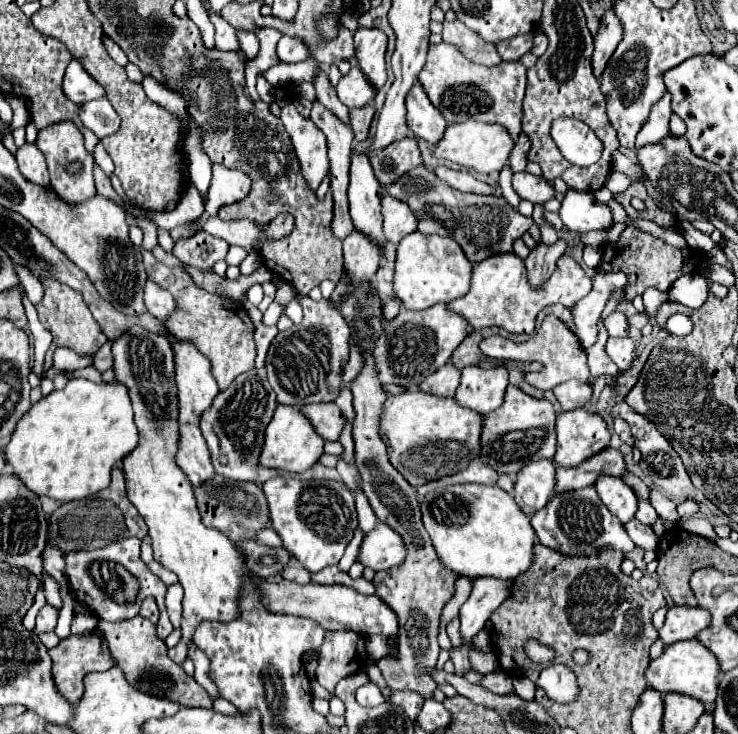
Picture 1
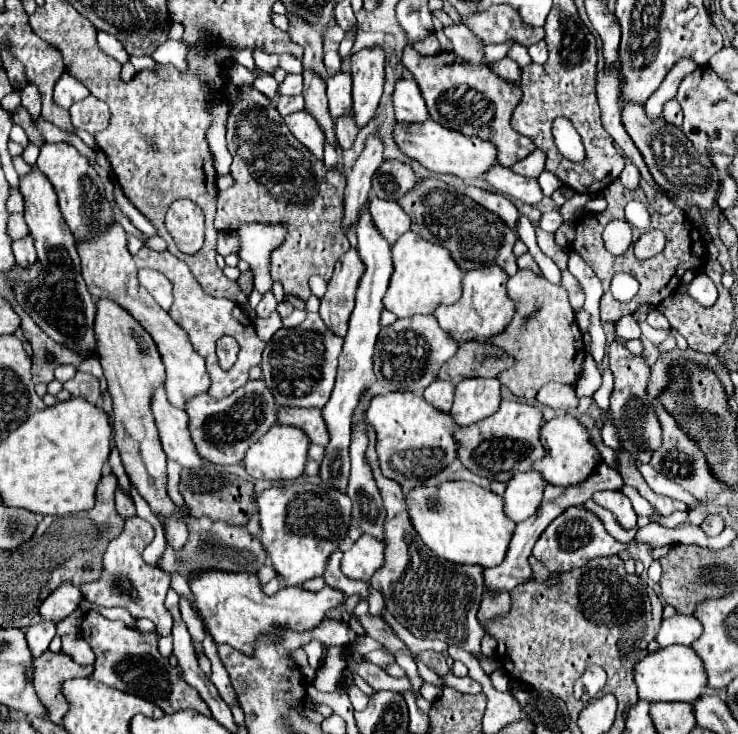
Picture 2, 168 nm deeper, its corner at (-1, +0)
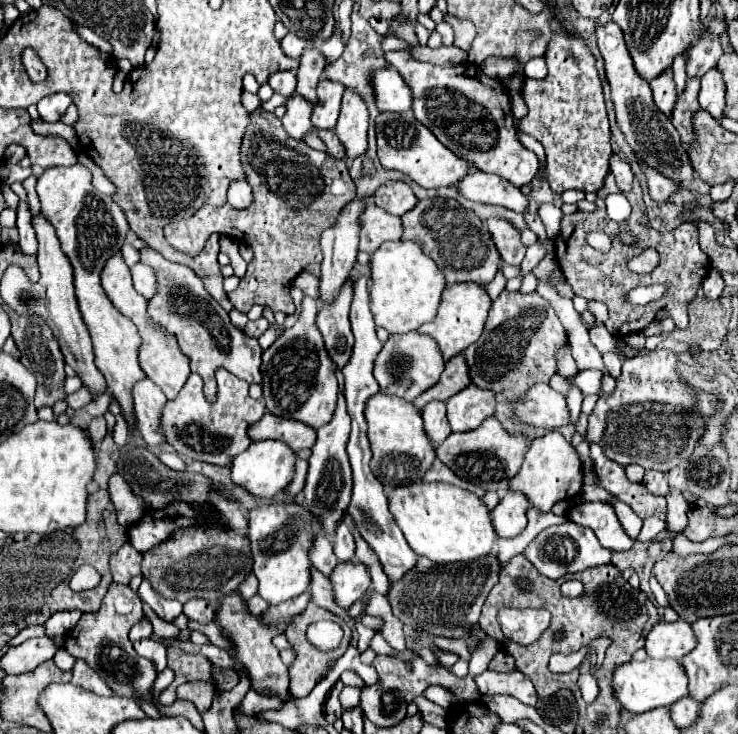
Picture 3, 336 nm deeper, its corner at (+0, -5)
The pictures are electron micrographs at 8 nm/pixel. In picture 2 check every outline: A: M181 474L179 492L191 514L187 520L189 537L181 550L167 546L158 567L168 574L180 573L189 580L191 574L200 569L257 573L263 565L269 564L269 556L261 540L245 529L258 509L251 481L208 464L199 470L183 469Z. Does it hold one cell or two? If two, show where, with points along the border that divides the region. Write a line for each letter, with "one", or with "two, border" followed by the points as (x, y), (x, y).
A: two, border (191, 516), (203, 515), (211, 520), (222, 520), (227, 524), (244, 527)

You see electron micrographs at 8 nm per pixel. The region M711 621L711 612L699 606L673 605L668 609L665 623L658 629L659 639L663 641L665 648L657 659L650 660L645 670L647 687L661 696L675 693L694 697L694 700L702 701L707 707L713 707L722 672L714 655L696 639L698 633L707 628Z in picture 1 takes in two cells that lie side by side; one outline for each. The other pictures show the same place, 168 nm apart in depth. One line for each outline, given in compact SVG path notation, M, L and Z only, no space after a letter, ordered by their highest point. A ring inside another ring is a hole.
M673 605L667 611L663 627L658 629L659 639L665 646L678 641L695 639L703 629L711 624L712 615L702 607Z
M698 639L678 641L665 646L663 653L657 659L650 660L645 670L646 685L661 696L675 693L682 696L694 697L707 707L713 707L717 698L718 685L722 675L717 659Z

